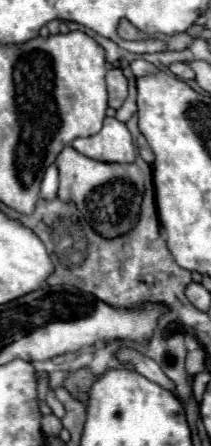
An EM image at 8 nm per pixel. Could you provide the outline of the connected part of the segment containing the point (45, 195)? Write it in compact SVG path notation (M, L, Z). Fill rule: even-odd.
M52 164L44 174L42 188L40 188L40 198L42 200L54 200L56 190L58 190L58 168L56 168L56 164Z

